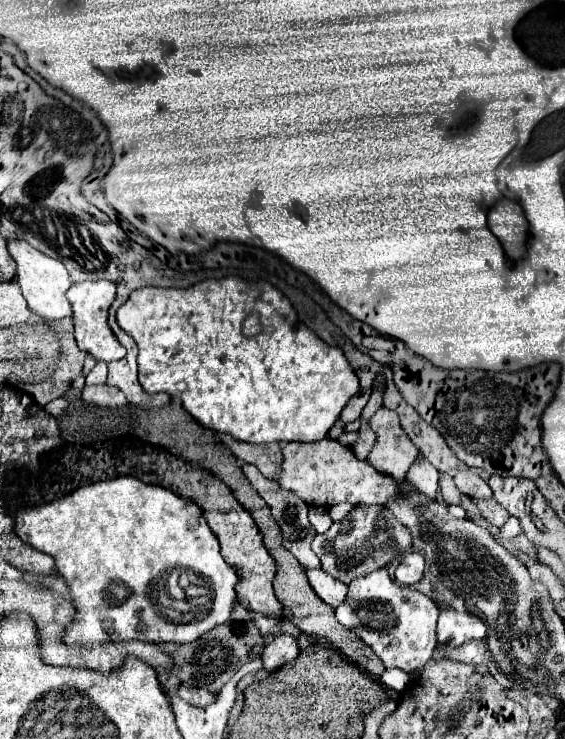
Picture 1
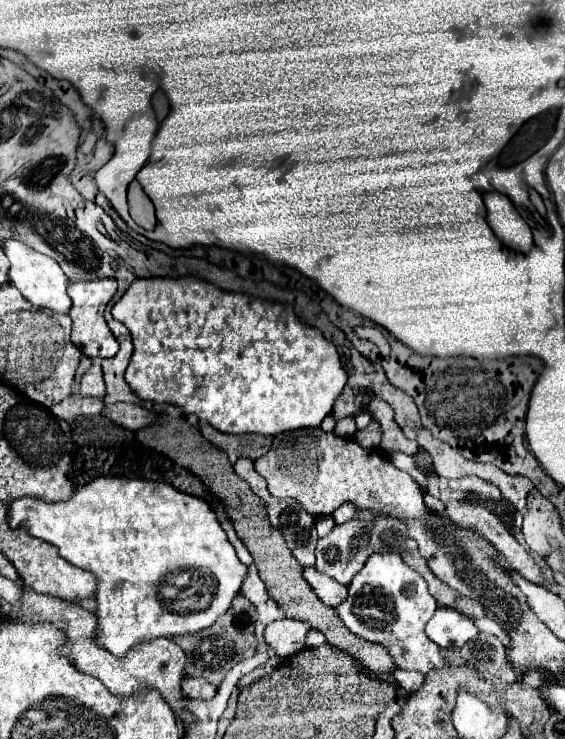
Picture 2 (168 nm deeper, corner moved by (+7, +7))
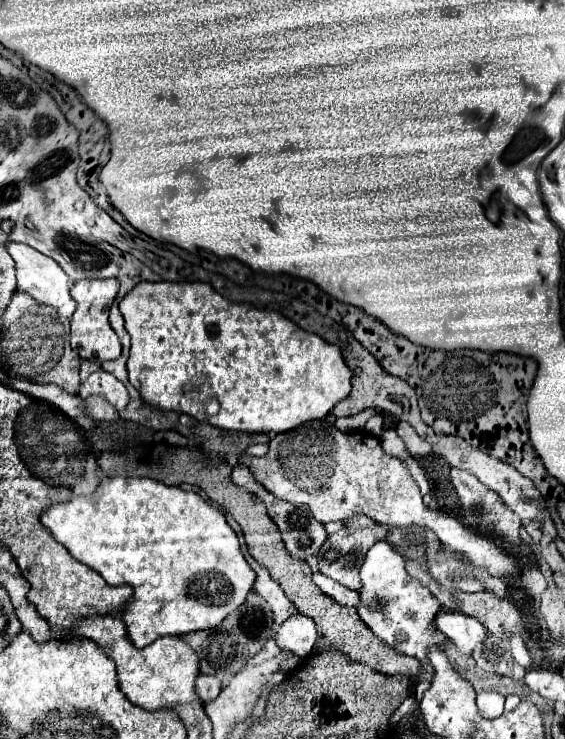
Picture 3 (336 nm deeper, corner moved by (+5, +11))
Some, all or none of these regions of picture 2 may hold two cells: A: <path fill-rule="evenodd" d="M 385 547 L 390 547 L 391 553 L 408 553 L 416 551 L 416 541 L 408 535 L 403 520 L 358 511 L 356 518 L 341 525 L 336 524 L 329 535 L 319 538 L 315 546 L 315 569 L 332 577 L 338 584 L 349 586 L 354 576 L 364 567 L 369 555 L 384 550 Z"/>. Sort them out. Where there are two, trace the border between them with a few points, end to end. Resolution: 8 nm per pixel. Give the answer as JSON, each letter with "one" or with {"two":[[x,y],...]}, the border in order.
{"A":"one"}

